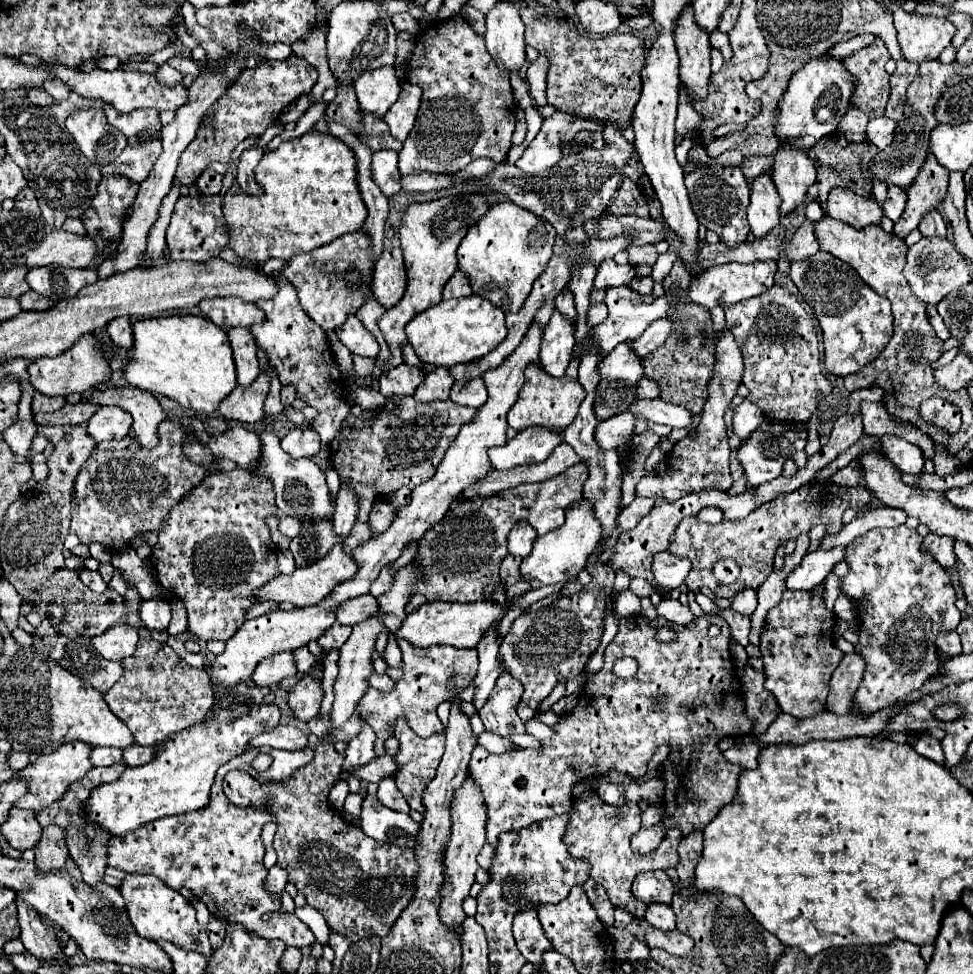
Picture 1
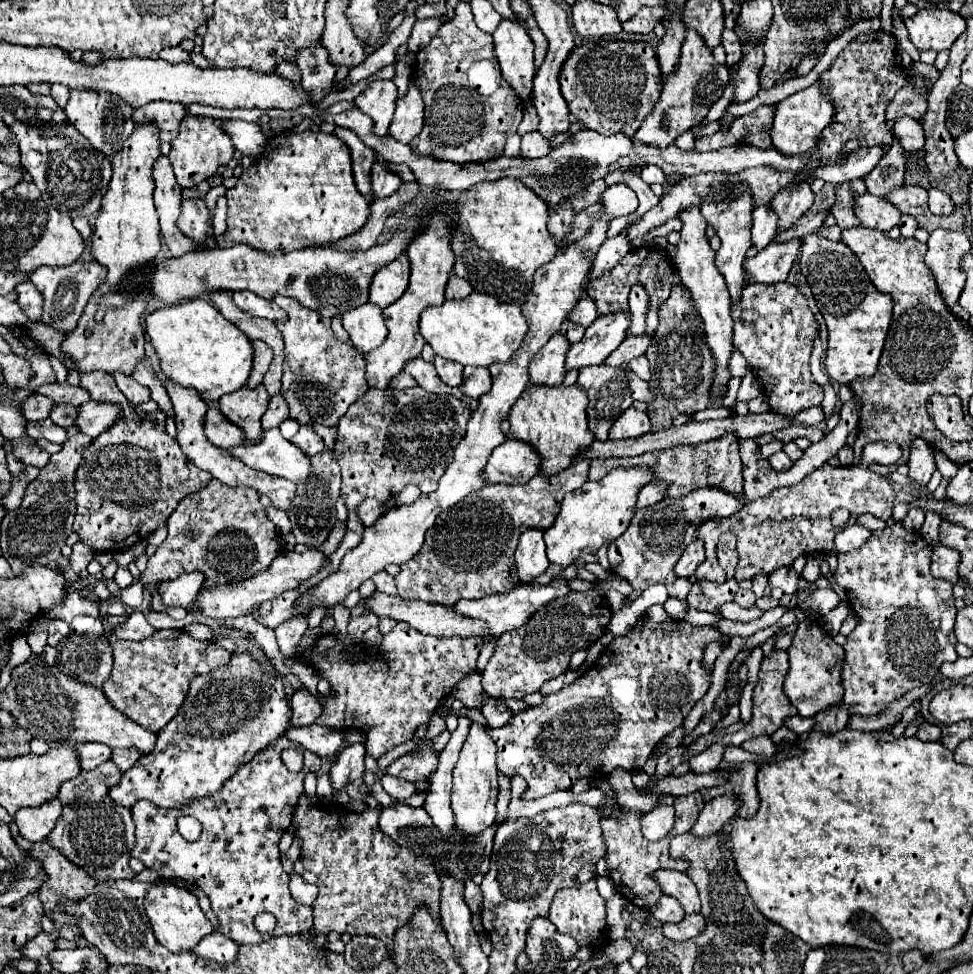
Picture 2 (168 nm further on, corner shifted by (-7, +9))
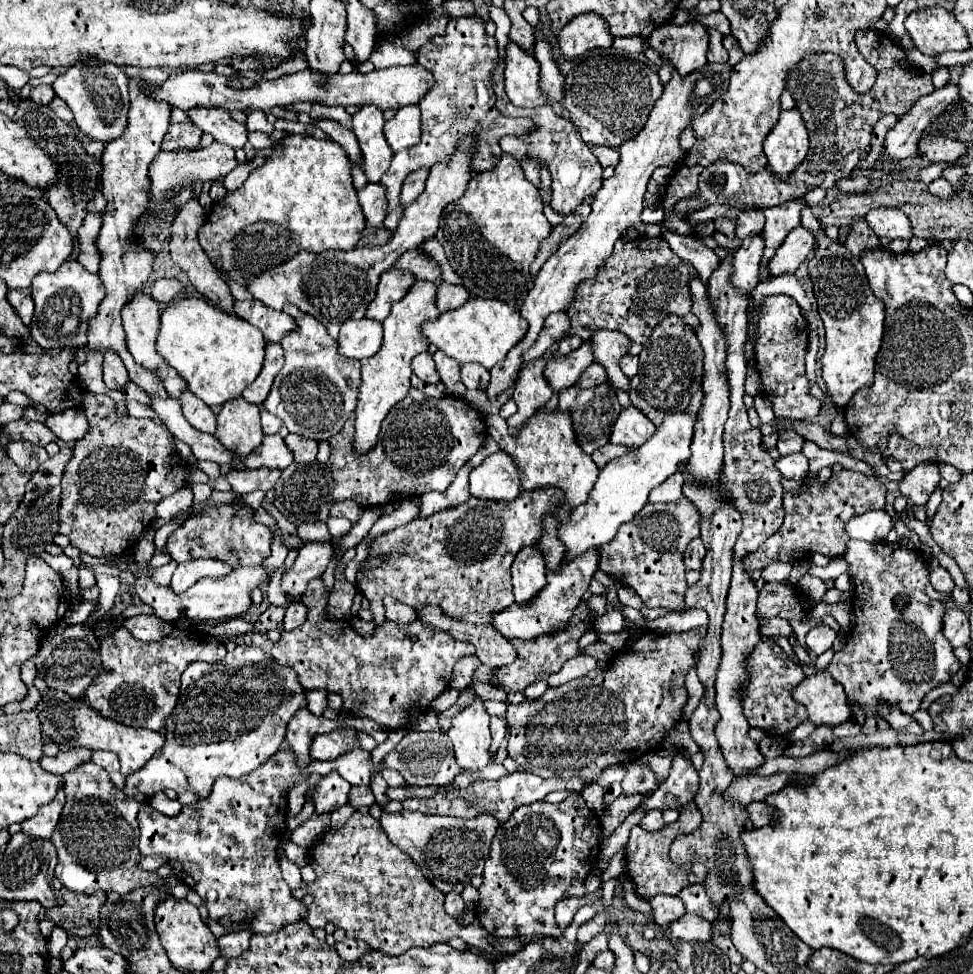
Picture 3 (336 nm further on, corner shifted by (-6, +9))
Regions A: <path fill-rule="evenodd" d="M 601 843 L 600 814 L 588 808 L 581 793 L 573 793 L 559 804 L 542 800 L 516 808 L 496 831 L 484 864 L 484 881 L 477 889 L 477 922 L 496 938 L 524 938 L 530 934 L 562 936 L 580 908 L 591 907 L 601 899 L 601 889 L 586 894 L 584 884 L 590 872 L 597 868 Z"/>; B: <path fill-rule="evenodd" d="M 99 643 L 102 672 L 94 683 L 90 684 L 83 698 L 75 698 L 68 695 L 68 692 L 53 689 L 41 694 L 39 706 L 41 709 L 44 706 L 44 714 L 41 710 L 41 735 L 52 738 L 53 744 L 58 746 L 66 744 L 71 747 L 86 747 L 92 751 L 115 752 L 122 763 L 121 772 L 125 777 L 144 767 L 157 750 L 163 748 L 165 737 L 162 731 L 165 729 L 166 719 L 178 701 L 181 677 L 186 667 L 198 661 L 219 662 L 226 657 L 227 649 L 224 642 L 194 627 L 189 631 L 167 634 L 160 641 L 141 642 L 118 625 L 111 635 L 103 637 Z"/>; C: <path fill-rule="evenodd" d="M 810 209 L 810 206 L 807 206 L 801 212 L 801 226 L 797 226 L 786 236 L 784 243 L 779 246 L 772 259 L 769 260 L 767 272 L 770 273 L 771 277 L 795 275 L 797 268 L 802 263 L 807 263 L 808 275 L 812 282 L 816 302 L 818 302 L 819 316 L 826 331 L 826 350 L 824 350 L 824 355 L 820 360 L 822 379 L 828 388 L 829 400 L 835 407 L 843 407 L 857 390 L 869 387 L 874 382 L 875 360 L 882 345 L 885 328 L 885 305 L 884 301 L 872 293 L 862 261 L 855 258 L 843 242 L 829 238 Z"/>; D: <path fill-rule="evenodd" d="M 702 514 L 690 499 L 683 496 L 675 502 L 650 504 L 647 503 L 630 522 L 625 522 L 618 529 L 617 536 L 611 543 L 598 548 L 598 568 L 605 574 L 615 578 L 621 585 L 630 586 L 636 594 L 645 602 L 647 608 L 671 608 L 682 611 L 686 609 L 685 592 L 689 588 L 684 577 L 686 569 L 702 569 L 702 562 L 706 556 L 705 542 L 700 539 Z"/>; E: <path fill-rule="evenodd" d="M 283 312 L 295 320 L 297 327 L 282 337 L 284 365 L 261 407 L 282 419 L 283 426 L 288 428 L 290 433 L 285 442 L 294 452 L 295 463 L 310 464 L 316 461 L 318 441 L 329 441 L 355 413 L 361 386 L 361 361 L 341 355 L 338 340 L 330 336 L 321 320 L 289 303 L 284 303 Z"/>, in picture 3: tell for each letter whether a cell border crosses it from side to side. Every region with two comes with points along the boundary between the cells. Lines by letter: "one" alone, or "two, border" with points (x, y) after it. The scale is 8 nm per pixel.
A: two, border (585, 893), (580, 896), (566, 896), (554, 905), (555, 924), (562, 931)
B: two, border (82, 698), (105, 717), (125, 725), (161, 732)
C: two, border (801, 226), (803, 225), (808, 229), (815, 240), (815, 245), (806, 261)
D: two, border (699, 537), (696, 537), (683, 551), (682, 562), (687, 568)
E: two, border (290, 433), (293, 432), (311, 437), (317, 441)

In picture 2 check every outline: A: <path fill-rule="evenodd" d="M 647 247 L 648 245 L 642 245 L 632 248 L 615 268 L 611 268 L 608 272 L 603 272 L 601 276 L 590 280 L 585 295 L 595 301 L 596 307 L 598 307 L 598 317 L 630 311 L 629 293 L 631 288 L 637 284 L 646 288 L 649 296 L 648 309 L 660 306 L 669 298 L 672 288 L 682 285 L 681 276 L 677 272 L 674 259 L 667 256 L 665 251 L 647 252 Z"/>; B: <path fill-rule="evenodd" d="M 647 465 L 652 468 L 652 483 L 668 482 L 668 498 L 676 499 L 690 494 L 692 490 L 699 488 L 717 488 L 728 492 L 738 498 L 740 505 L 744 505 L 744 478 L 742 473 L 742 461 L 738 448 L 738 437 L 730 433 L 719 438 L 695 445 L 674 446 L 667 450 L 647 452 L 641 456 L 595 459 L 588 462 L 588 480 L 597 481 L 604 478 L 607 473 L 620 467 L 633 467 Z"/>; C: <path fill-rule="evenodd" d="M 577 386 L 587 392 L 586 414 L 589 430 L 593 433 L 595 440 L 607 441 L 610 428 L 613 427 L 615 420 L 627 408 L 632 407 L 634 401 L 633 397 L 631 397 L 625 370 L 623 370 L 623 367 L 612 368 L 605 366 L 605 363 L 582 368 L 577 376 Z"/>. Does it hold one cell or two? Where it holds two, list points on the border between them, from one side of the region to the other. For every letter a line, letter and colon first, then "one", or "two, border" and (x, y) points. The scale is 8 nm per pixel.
A: one
B: one
C: one

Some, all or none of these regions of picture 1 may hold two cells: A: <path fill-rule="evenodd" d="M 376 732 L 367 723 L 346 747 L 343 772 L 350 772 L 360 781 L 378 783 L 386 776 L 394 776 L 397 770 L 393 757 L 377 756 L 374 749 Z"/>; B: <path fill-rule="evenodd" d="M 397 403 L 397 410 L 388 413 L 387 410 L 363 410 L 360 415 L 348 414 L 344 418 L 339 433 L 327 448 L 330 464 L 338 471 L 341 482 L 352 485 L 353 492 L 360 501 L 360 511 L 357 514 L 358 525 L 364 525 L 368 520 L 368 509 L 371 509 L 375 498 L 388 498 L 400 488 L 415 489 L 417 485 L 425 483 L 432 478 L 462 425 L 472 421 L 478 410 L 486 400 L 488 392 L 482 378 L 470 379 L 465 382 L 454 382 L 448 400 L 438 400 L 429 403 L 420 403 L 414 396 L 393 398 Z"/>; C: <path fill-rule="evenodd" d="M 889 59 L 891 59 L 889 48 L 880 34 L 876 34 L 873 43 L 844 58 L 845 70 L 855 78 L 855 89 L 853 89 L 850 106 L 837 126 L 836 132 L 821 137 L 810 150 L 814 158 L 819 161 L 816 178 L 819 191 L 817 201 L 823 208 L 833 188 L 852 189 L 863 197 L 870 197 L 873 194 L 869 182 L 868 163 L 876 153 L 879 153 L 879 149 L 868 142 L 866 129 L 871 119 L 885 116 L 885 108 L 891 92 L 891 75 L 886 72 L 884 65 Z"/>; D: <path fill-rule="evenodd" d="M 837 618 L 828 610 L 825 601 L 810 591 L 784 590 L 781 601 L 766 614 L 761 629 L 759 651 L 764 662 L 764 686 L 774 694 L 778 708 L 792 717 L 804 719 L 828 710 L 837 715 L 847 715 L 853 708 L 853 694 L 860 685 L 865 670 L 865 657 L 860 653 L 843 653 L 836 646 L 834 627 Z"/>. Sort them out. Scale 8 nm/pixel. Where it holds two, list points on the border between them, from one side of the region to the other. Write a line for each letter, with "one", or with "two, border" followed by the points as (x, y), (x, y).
A: two, border (377, 756), (374, 756), (360, 767), (349, 771)
B: two, border (450, 397), (458, 404), (464, 404), (476, 409)
C: two, border (837, 130), (850, 141), (867, 140)
D: two, border (845, 654), (831, 675), (824, 706), (825, 709)

